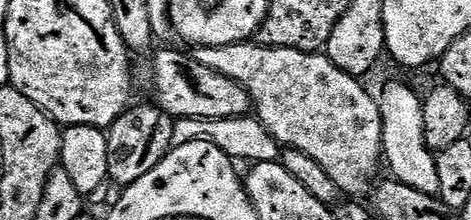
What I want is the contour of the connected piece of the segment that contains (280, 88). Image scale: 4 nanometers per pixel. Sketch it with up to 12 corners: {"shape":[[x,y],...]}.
{"shape":[[197,47],[244,86],[282,148],[357,197],[377,171],[379,102],[328,55]]}

